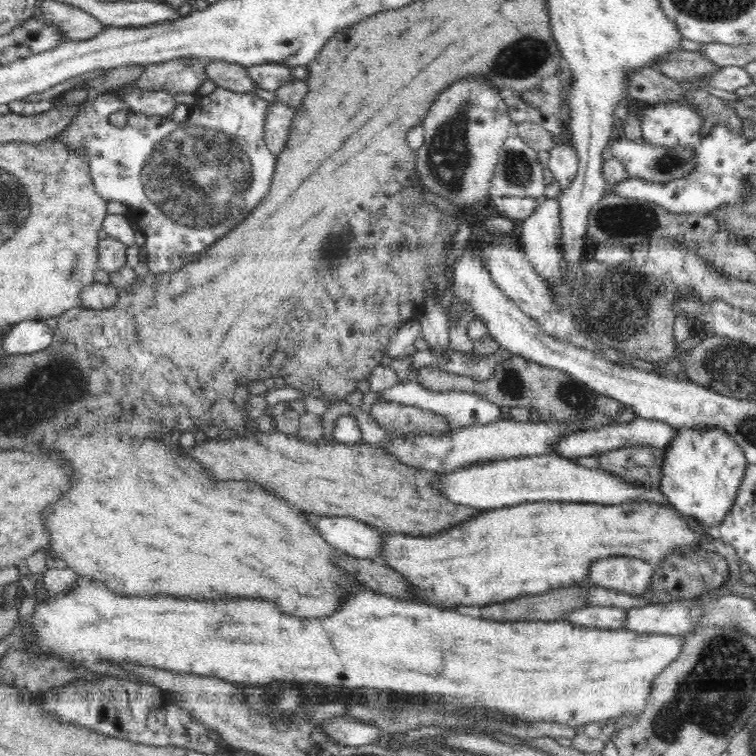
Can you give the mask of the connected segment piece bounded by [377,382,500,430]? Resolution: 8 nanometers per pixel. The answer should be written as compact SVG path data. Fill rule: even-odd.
M416 382L396 383L386 388L377 401L394 402L406 406L417 407L446 417L452 430L456 428L486 425L500 419L500 408L478 394L463 391L434 392L427 390Z

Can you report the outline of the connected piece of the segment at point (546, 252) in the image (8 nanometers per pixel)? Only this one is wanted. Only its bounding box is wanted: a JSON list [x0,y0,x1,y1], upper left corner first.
[518,197,567,286]

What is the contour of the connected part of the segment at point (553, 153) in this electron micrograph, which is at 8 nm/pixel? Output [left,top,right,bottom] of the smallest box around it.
[548,135,579,192]

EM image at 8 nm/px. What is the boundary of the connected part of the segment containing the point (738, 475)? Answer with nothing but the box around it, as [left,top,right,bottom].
[660,428,749,528]

